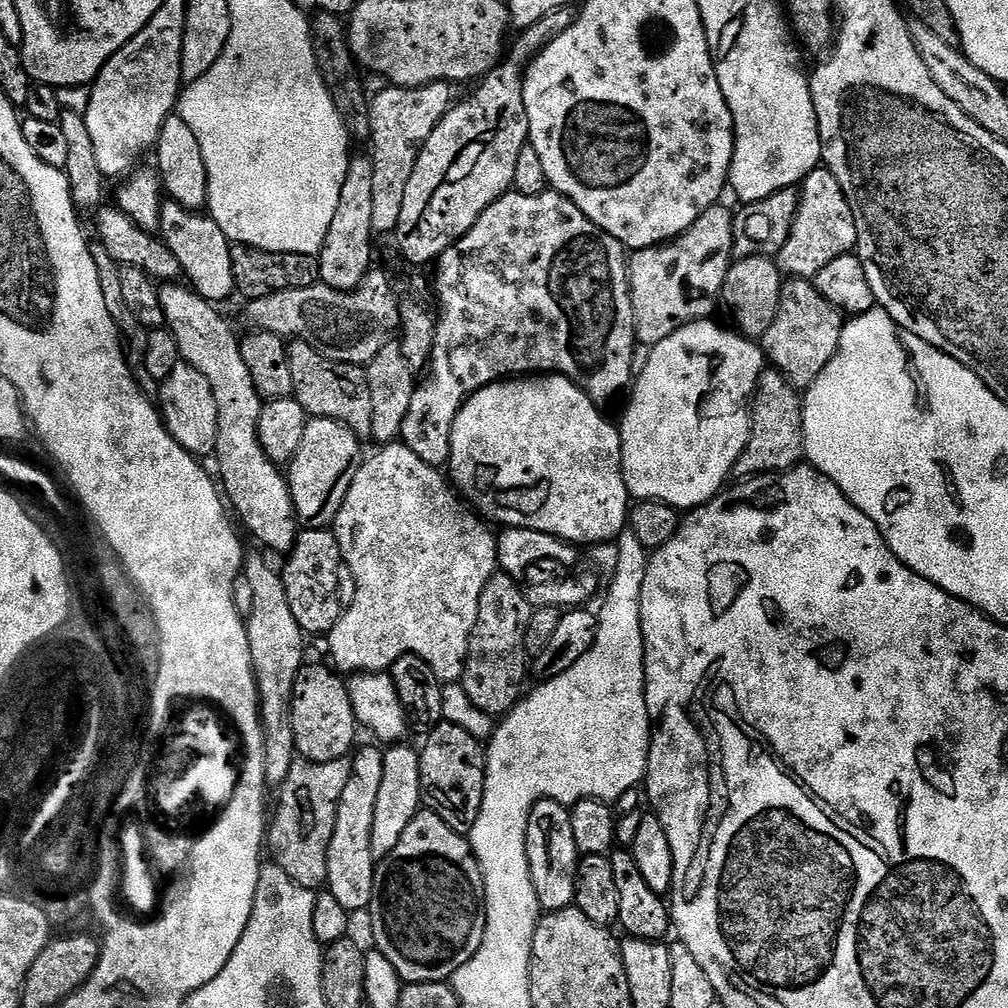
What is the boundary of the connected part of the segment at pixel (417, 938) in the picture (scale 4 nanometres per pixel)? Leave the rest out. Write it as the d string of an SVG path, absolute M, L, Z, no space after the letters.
M421 810L410 822L410 826L406 826L406 830L402 830L402 838L398 838L398 846L394 846L394 850L390 850L390 854L383 857L376 865L376 873L374 874L374 890L372 891L372 903L370 905L370 913L372 912L372 940L375 951L381 952L383 956L389 960L390 966L394 966L394 970L398 970L401 981L404 984L425 984L426 982L448 982L451 981L455 972L459 967L466 965L477 954L479 947L482 946L484 931L487 926L487 914L485 912L484 900L484 878L480 872L479 862L472 853L471 843L461 833L454 831L450 825L442 818L438 818L436 812Z

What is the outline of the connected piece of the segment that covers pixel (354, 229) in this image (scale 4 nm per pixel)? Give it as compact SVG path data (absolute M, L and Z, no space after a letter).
M349 178L344 184L344 189L340 195L340 205L334 214L334 222L328 231L328 237L324 243L324 249L318 253L320 262L320 283L330 286L334 290L342 290L343 292L352 292L358 285L364 281L364 277L368 275L372 264L372 248L364 241L364 228L366 232L366 220L360 216L352 216L356 212L356 208L352 203L357 200L358 203L367 205L372 198L372 186L367 179L356 180Z

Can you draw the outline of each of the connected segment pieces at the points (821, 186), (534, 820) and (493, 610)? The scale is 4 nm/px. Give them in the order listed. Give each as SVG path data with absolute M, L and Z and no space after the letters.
M821 166L802 181L802 193L800 195L800 209L796 212L796 221L790 230L790 238L786 238L786 246L778 254L780 271L785 277L799 278L801 280L812 280L834 258L847 256L853 251L856 244L856 228L858 229L858 217L854 211L854 205L848 195L842 190L838 178L826 166Z
M540 800L529 811L526 826L526 858L538 902L545 913L573 907L576 899L576 870L582 854L576 845L571 811L557 800Z
M497 574L488 579L480 599L478 622L472 631L468 662L464 669L462 685L466 694L479 710L493 718L511 712L520 703L525 691L526 634L534 609L524 597L524 588L516 584L519 584L517 577L507 574Z

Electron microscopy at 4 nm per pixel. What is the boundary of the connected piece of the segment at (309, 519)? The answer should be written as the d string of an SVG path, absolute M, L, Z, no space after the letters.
M309 419L306 434L302 434L302 446L287 465L286 479L296 507L296 518L308 528L327 529L333 523L354 482L354 474L360 469L361 437L336 420Z

